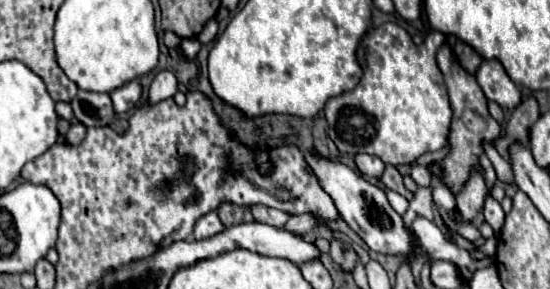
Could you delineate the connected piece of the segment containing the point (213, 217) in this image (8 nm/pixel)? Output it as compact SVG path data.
M209 212L209 214L205 214L197 220L193 236L195 236L195 240L205 240L205 238L211 238L211 236L219 234L221 230L225 230L225 226L221 224L217 212Z

